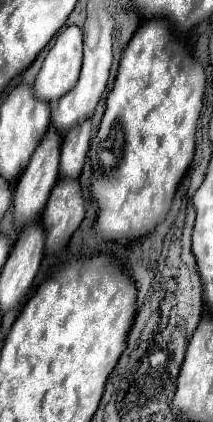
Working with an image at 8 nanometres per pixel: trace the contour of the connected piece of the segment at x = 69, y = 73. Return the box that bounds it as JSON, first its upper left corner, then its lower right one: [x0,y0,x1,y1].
[34,27,82,103]

